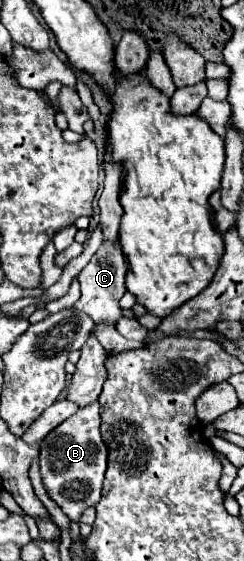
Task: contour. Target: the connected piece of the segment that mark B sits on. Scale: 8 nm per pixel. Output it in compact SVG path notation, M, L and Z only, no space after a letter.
M93 402L91 406L81 408L77 414L61 422L41 442L39 462L43 484L47 494L61 506L71 522L77 522L81 512L89 506L95 506L101 498L101 486L107 470L107 446L101 438L99 422L99 402Z

